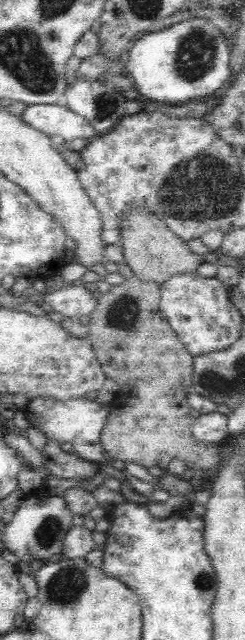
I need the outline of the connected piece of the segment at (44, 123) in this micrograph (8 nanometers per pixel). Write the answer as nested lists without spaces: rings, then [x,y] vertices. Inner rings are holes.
[[[56,103],[28,105],[20,119],[47,137],[58,134],[64,139],[65,145],[70,145],[74,138],[90,141],[97,136],[94,127],[84,117]]]

